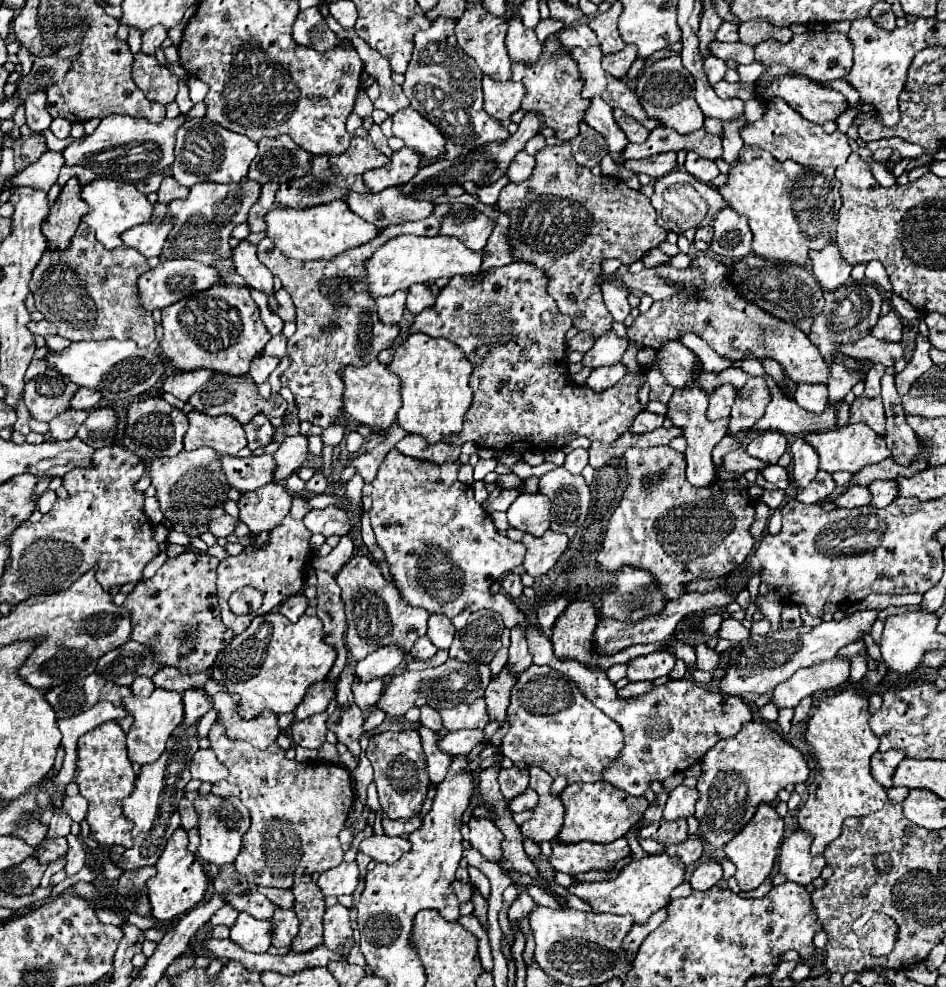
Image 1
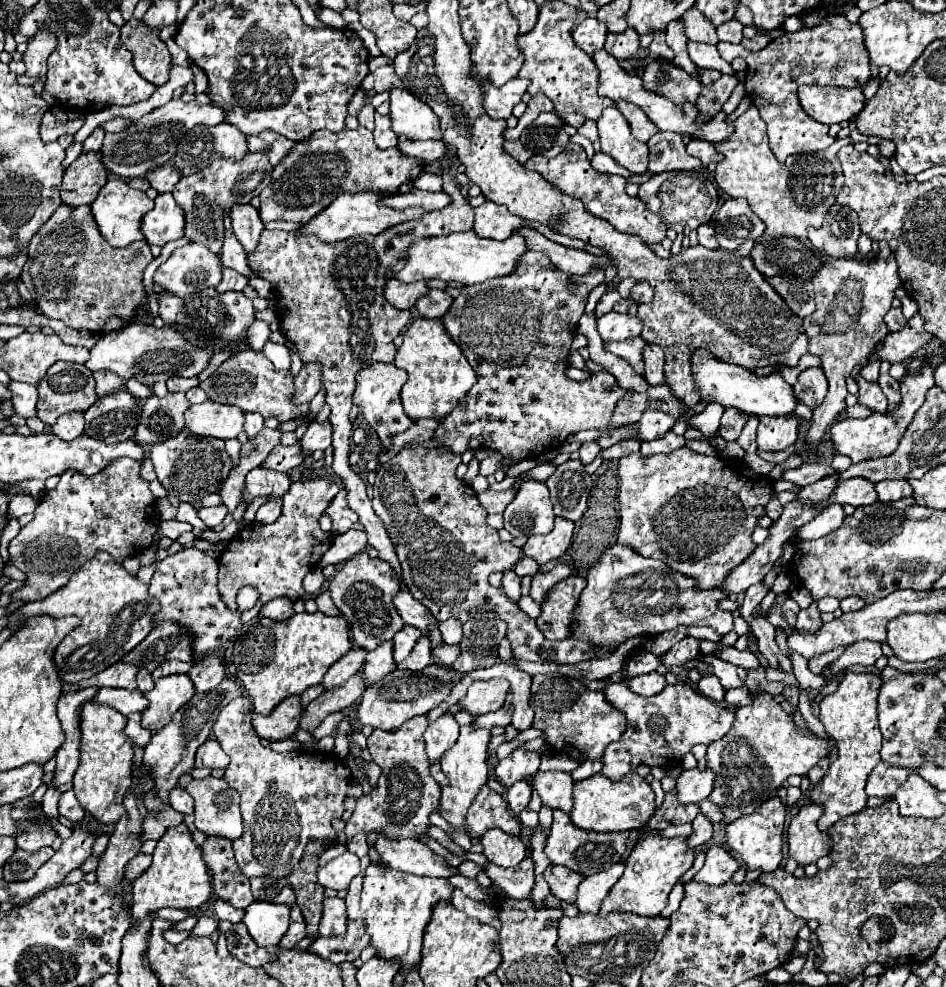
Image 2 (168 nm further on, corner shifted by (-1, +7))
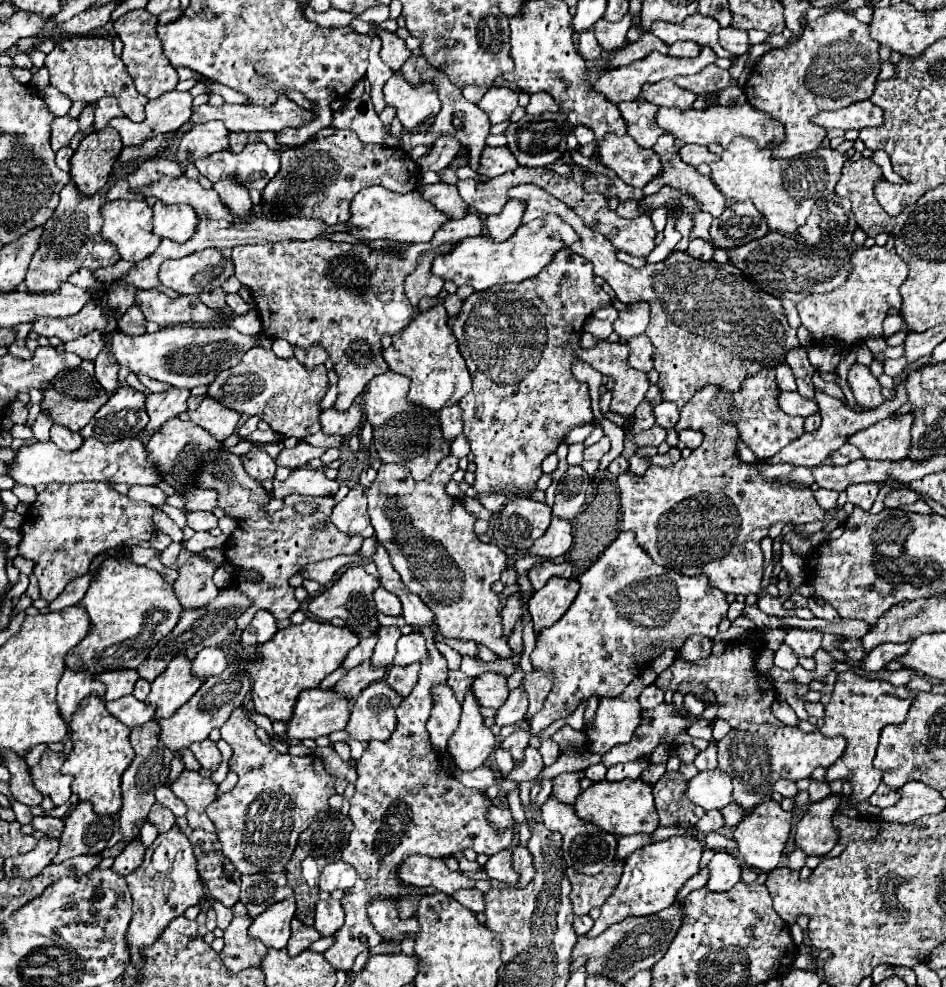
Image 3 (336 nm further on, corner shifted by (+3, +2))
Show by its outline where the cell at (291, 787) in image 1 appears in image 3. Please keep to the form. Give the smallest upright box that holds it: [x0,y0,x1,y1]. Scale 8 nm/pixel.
[208,706,334,874]

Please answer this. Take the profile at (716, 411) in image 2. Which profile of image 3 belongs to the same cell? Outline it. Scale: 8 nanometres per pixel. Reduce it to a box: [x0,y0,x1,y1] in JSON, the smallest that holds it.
[678,428,702,450]

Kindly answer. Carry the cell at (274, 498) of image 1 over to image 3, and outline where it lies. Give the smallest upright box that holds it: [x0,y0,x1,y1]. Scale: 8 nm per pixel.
[244,448,276,482]

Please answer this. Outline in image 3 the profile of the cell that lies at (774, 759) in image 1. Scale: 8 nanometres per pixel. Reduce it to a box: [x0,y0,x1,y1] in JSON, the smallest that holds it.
[718,722,844,812]

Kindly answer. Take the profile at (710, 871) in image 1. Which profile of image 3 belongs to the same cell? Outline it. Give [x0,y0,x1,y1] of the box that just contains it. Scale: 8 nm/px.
[706,852,742,892]

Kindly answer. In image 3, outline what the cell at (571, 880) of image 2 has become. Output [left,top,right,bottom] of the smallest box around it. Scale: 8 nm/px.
[566,860,622,916]

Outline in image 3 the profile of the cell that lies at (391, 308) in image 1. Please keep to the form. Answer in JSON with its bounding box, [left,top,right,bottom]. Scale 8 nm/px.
[404,244,452,306]

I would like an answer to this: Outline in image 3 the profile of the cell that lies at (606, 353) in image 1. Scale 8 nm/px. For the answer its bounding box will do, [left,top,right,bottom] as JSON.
[612,302,648,340]

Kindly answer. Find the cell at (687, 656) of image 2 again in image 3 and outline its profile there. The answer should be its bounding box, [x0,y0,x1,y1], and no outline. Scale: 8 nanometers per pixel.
[678,636,712,662]

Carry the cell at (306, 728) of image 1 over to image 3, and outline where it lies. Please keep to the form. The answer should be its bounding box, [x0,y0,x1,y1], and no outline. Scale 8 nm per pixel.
[332,662,386,700]

